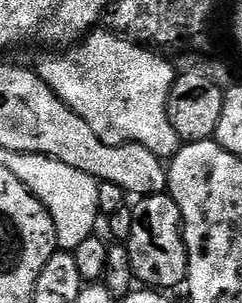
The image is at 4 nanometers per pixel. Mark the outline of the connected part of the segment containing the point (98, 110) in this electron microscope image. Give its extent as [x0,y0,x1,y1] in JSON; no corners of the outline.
[37,31,181,159]

